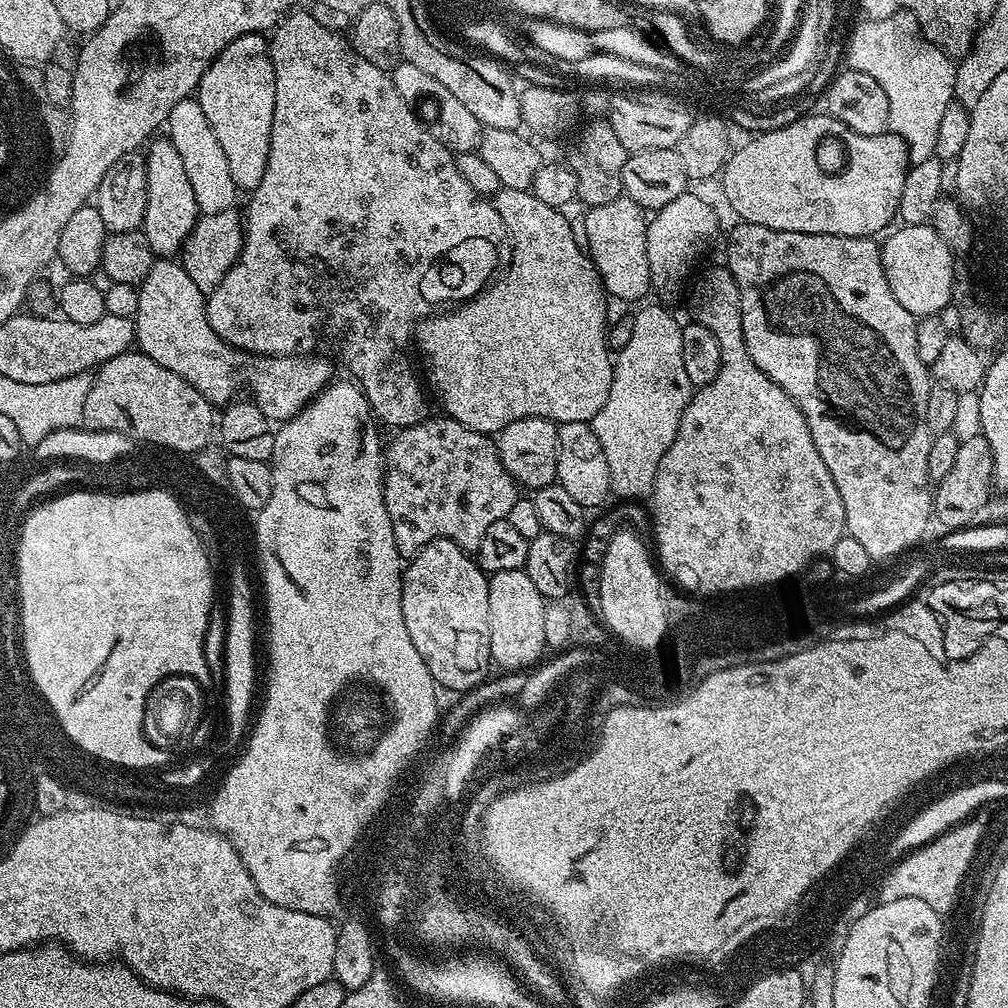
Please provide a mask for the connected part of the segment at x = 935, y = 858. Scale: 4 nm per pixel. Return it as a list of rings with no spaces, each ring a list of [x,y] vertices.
[[[974,822],[957,824],[938,838],[936,844],[918,848],[915,855],[903,863],[893,863],[883,873],[885,876],[880,884],[879,903],[894,902],[898,898],[922,898],[926,906],[938,913],[947,914],[956,904],[956,895],[964,884],[964,875],[980,848],[980,839],[984,840],[985,836],[985,832]]]

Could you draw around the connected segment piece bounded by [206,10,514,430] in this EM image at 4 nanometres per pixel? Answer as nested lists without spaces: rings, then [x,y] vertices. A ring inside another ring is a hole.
[[[289,11],[270,32],[270,55],[274,66],[274,122],[270,130],[270,158],[266,162],[262,182],[251,189],[248,213],[245,211],[242,216],[244,245],[240,257],[234,266],[230,266],[222,282],[218,282],[216,289],[207,293],[208,321],[221,340],[253,356],[295,356],[309,350],[327,350],[348,367],[349,374],[353,376],[349,377],[368,399],[372,415],[381,425],[389,424],[392,430],[409,428],[429,419],[430,411],[424,401],[425,389],[421,377],[420,380],[416,377],[404,351],[408,344],[410,348],[413,343],[420,321],[428,319],[428,304],[452,306],[471,300],[489,287],[493,277],[503,273],[513,263],[508,224],[491,199],[476,200],[476,188],[456,165],[457,157],[452,149],[430,134],[427,124],[412,109],[415,107],[402,98],[402,94],[398,94],[391,75],[362,58],[345,37],[344,40],[340,37],[343,35],[339,31],[322,26],[311,11],[296,11]]]

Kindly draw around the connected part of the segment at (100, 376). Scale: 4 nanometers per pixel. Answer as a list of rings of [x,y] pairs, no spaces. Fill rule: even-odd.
[[[129,350],[95,369],[90,394],[86,394],[83,427],[93,432],[119,429],[196,452],[202,448],[200,444],[208,435],[208,423],[213,417],[214,405],[190,382],[174,374],[174,370],[158,366],[145,352]]]

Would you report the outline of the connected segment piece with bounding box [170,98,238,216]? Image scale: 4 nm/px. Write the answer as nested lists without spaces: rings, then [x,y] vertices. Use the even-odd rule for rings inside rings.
[[[189,98],[174,106],[170,117],[170,139],[174,150],[178,150],[178,158],[182,158],[182,166],[186,166],[186,178],[190,178],[190,186],[194,186],[194,202],[203,215],[213,216],[226,211],[237,202],[238,189],[234,178],[230,178],[230,166],[226,162],[226,153],[214,138],[214,130],[210,130],[210,122],[206,122],[206,114],[202,114],[200,101]]]

